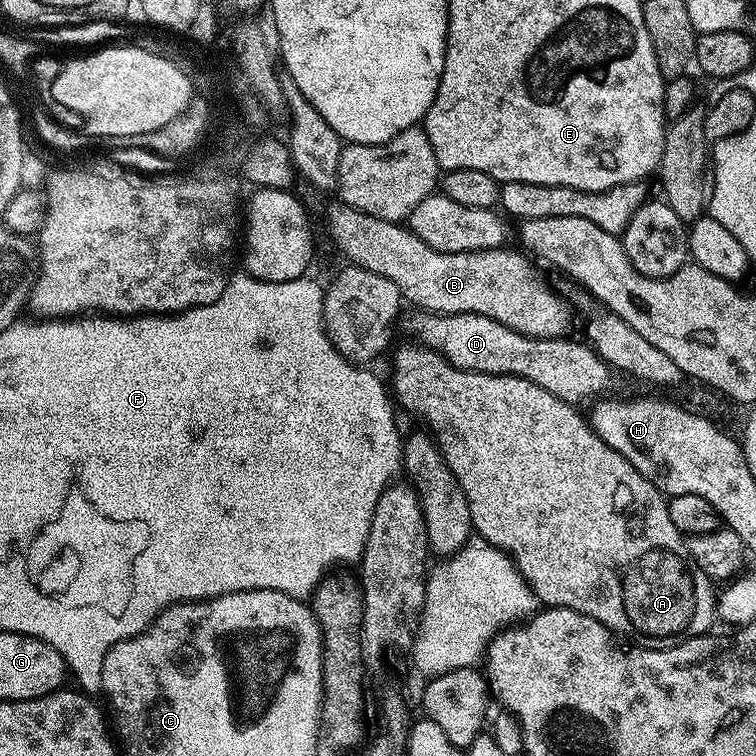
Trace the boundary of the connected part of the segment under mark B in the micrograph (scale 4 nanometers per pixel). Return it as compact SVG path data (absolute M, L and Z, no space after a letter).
M333 202L324 212L324 224L328 227L328 236L336 243L336 248L342 255L348 259L347 263L354 268L362 270L370 270L370 274L382 274L382 278L390 278L390 282L394 282L394 286L398 286L401 297L405 301L408 300L417 309L425 312L469 312L470 314L482 314L486 318L494 318L494 322L502 322L502 326L510 326L510 330L514 330L518 334L526 334L534 338L550 338L551 340L559 340L567 337L568 332L572 328L572 312L568 309L568 304L544 281L544 276L535 268L537 265L523 251L515 250L511 252L508 246L498 248L487 248L481 252L439 252L430 246L426 246L426 242L422 242L422 238L418 238L403 223L394 220L383 220L382 218L374 218L370 214L366 214L362 210L354 210L348 204Z

